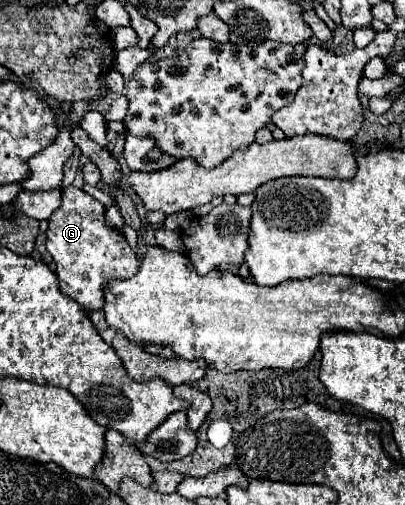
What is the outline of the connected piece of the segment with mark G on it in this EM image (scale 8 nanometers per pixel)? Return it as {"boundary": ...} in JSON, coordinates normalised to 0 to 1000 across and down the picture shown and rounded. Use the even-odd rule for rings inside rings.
{"boundary":[[[170,368],[156,376],[156,404],[146,416],[131,420],[121,432],[121,455],[116,455],[116,499],[131,507],[141,531],[136,543],[146,550],[146,574],[185,594],[205,614],[254,614],[254,574],[264,570],[264,558],[274,554],[304,554],[323,550],[343,539],[343,511],[319,491],[304,459],[269,451],[259,440],[259,408],[220,388],[215,380]]]}

